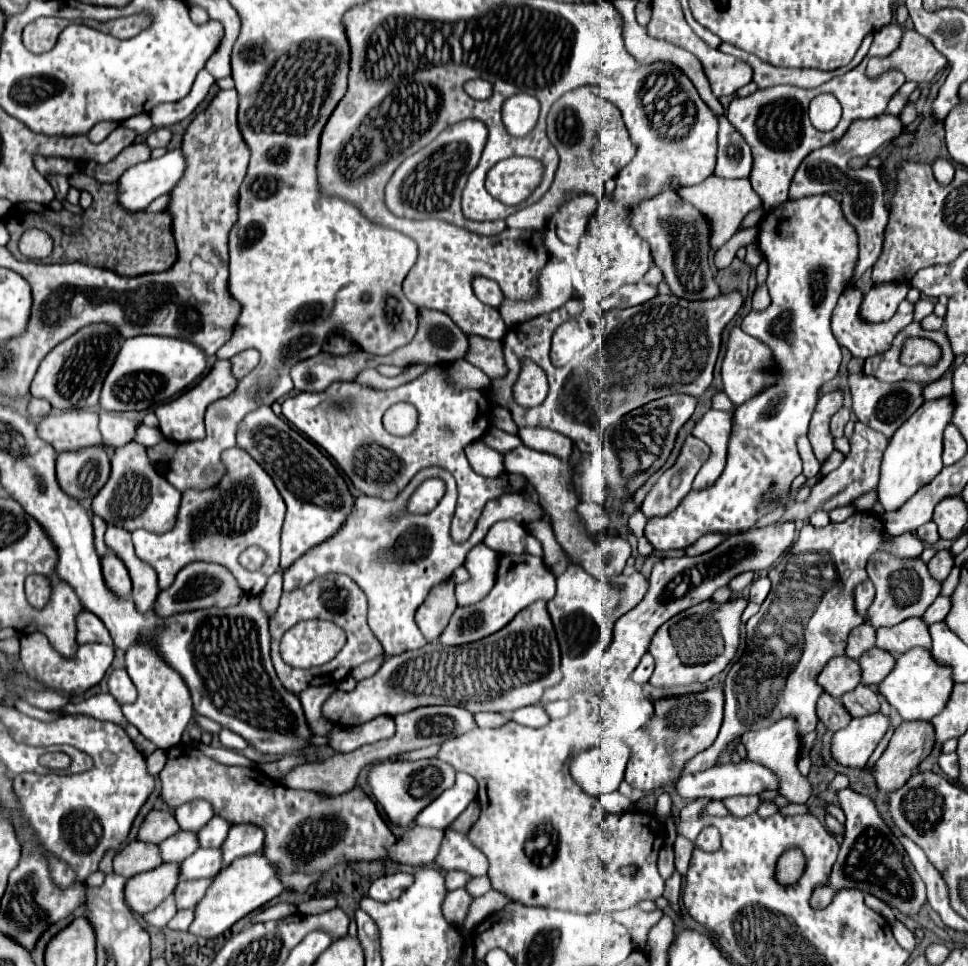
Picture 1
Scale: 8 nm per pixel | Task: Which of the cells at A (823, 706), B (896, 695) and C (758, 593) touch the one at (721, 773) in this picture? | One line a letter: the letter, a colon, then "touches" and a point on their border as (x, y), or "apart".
A: apart
B: apart
C: apart

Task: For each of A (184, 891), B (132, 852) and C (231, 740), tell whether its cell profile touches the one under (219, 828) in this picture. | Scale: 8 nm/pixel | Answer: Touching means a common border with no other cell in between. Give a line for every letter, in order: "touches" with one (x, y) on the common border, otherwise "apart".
A: apart
B: apart
C: apart

